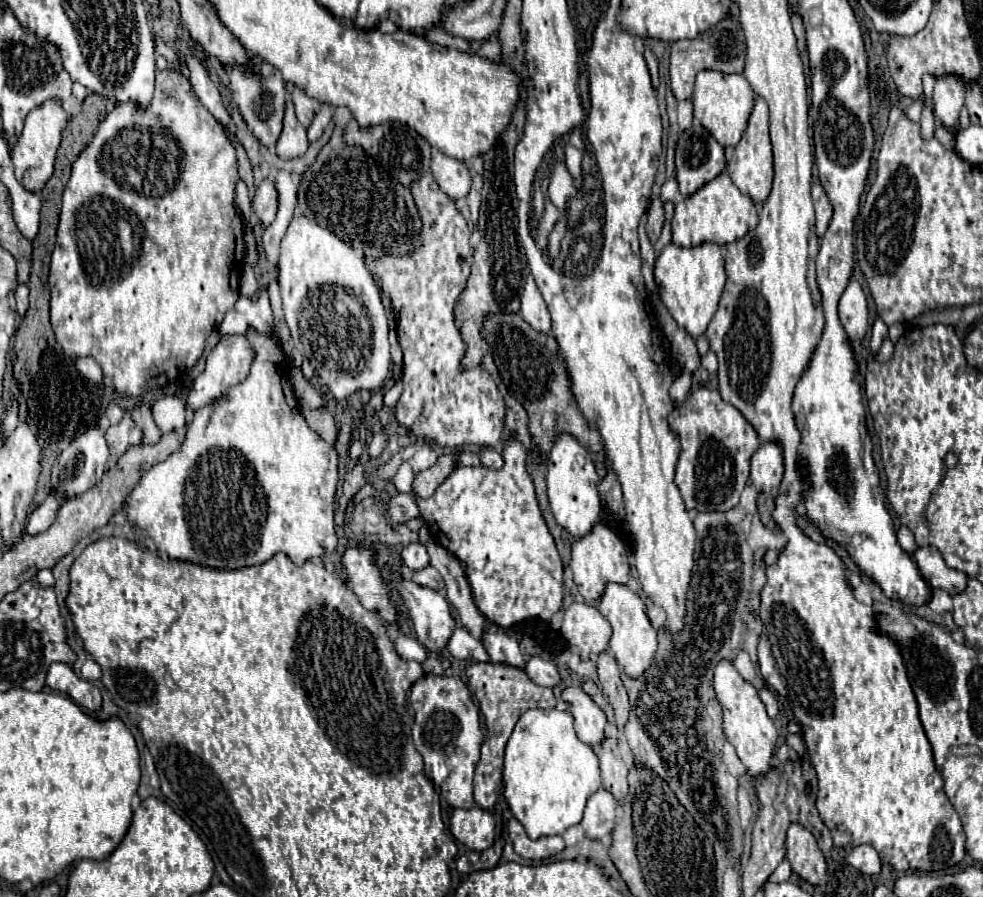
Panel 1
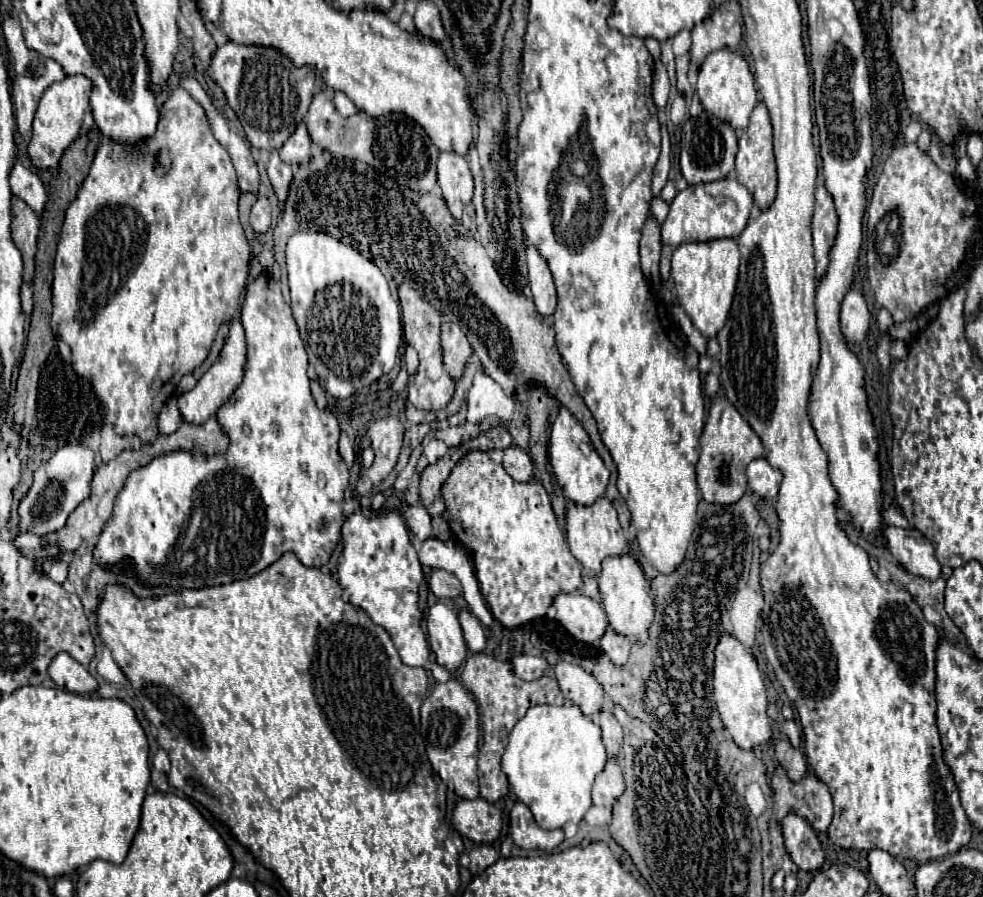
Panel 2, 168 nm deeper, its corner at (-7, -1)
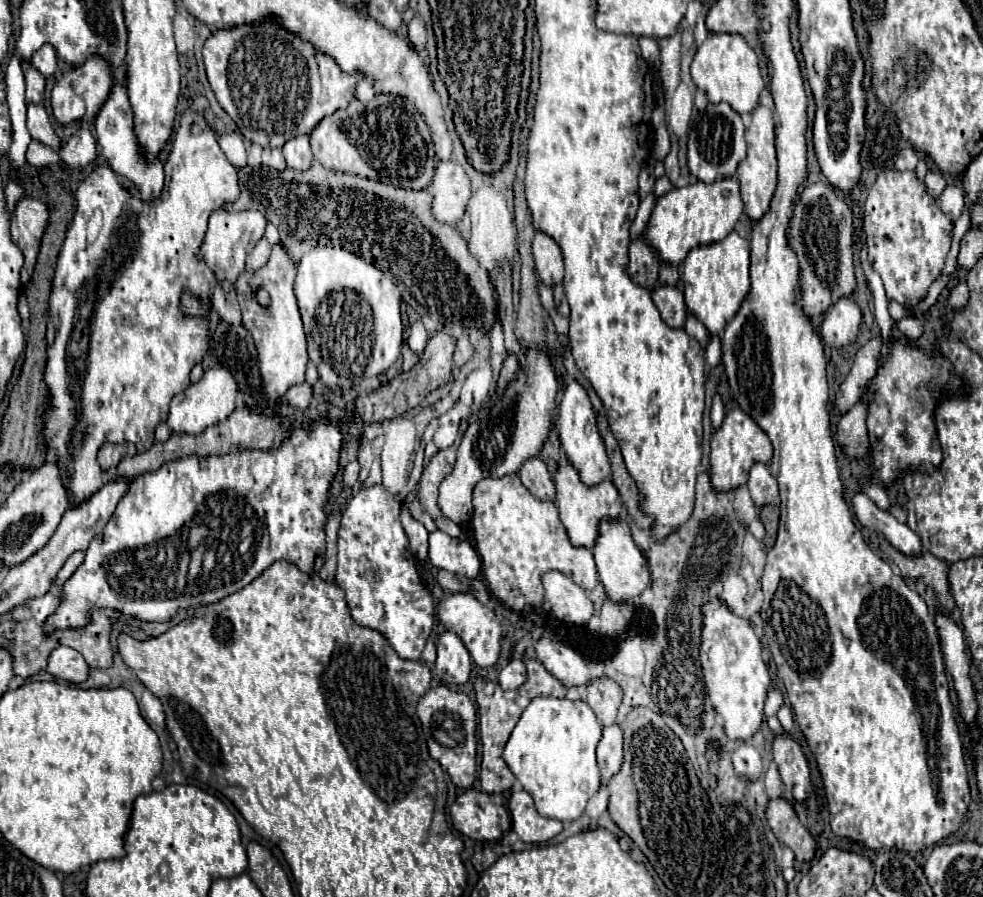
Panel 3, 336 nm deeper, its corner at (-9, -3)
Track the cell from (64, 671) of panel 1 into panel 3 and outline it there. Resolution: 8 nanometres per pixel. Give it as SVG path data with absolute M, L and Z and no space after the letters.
M64 645L56 647L50 653L46 671L58 679L64 679L70 683L80 683L88 677L88 665L86 665L84 657L78 651L74 651L72 647L64 647Z

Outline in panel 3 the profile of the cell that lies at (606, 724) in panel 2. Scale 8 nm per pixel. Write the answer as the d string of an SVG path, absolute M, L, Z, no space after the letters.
M602 675L598 679L590 679L586 685L586 701L602 725L612 725L622 703L622 689L614 679Z

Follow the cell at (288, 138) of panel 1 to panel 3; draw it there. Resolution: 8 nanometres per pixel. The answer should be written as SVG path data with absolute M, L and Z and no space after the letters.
M298 135L290 141L286 141L282 145L282 153L284 153L286 165L292 169L304 171L312 163L312 151L310 151L310 143L308 143L308 135Z

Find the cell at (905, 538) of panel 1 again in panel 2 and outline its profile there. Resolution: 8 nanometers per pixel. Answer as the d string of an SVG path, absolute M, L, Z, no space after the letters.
M894 507L884 509L884 511L882 511L882 517L884 517L884 521L886 521L888 525L892 525L892 527L902 527L902 529L910 527L910 523L906 521L906 517L904 517L898 509L894 509Z

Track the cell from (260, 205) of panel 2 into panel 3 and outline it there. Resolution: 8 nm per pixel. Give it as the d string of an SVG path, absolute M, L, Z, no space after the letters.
M218 209L208 219L208 231L204 235L204 241L200 245L198 257L214 271L218 284L212 297L212 308L218 313L222 320L236 325L242 323L241 310L238 305L234 283L238 275L244 271L244 261L248 253L254 249L258 239L264 235L266 217L260 211L228 211Z

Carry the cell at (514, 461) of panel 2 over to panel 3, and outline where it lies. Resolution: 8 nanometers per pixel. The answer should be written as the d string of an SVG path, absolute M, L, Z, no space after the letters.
M532 457L528 459L520 473L518 473L520 481L530 489L530 493L540 499L540 501L554 501L556 497L556 487L554 487L554 479L546 469L546 463L540 457Z

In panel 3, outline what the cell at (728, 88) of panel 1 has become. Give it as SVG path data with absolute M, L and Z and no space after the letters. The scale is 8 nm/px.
M708 33L706 41L698 47L692 61L692 81L706 91L710 103L728 101L738 113L750 113L758 105L758 95L764 89L764 79L758 67L758 55L738 33Z

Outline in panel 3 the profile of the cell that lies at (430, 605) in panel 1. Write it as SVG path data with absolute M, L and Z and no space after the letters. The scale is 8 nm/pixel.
M442 633L438 641L436 675L452 685L468 683L472 675L472 659L456 633Z

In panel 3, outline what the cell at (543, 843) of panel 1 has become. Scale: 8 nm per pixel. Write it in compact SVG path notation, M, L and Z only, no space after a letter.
M514 791L510 801L512 829L524 843L546 843L562 831L562 823L556 819L546 819L536 813L534 801L528 791Z

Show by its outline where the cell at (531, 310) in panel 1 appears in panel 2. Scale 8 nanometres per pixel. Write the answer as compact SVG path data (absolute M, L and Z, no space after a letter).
M528 245L526 249L526 263L530 273L530 289L532 299L536 305L536 311L542 317L552 317L556 311L556 287L552 281L552 273L546 265L546 261L540 257L536 247Z

